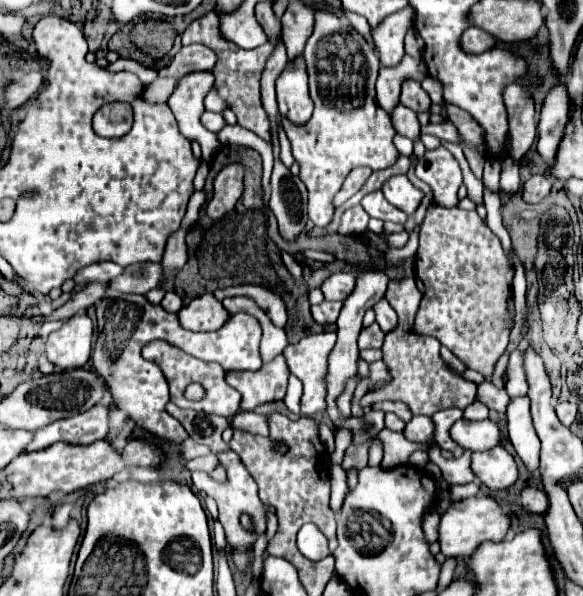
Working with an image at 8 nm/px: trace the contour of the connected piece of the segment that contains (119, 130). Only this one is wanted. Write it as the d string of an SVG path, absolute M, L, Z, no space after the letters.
M110 103L96 111L94 131L100 137L118 138L128 133L133 124L133 110L130 103Z

